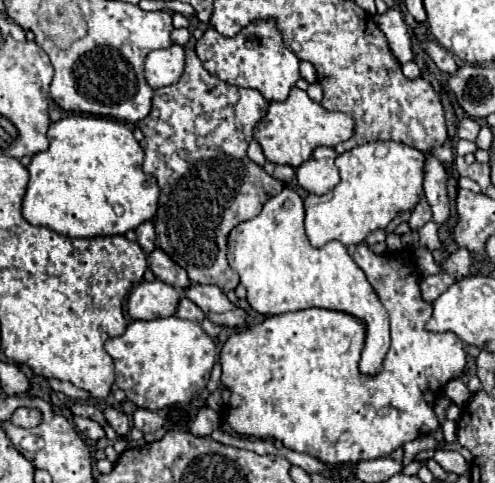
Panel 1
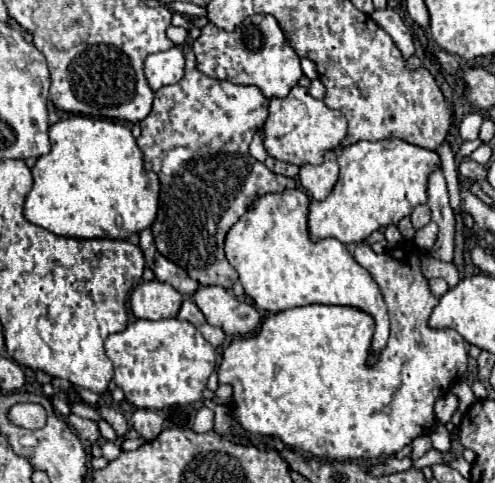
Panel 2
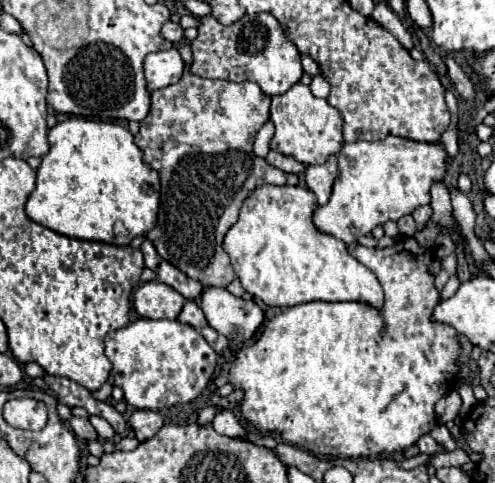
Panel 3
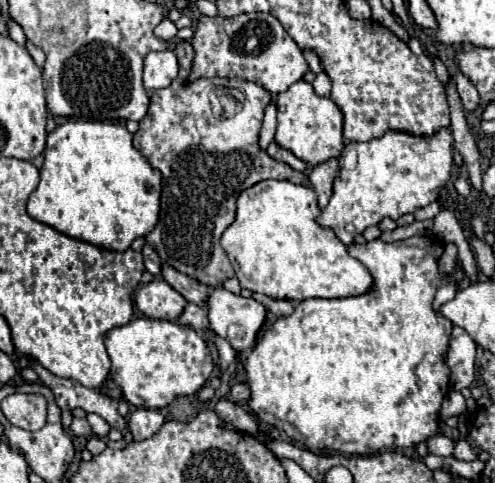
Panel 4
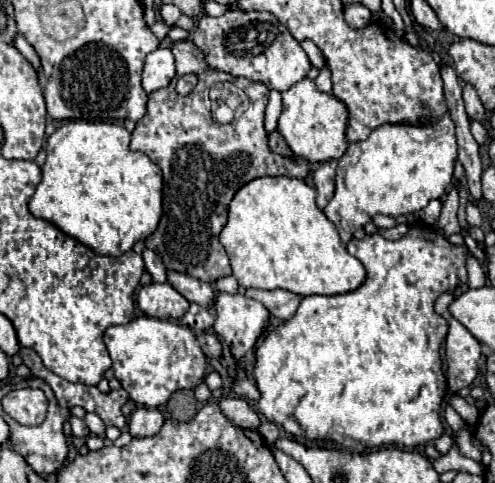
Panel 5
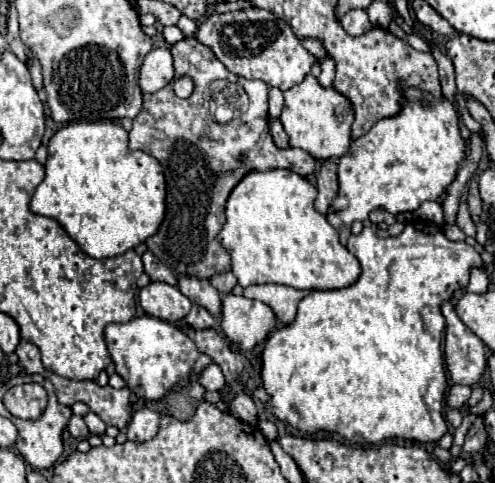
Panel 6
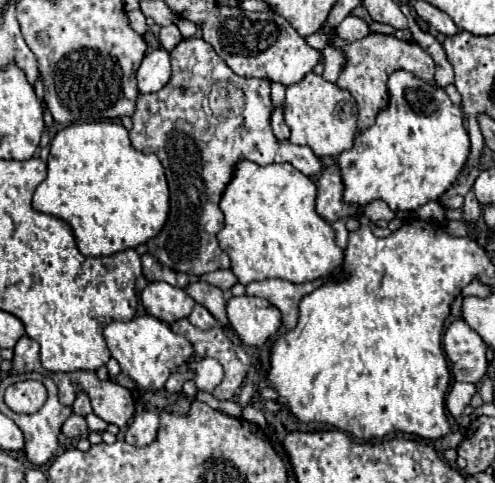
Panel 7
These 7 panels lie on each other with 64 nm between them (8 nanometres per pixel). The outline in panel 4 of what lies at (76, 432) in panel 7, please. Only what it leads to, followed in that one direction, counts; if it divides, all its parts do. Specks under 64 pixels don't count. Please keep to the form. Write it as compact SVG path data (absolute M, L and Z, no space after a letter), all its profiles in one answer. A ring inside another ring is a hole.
M74 418L72 420L72 432L76 434L76 436L92 436L92 430L90 430L90 424L86 422L86 418Z

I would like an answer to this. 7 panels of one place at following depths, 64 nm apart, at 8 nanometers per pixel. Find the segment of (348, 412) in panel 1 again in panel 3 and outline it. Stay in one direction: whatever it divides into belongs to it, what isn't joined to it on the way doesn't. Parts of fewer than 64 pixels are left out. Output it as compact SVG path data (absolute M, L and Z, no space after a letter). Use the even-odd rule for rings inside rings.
M408 238L408 240L398 240L390 248L356 246L354 248L354 256L356 256L358 262L362 262L366 268L370 268L376 274L378 282L384 288L384 304L382 304L380 312L378 312L378 308L374 308L370 304L364 304L364 302L322 302L322 300L314 300L314 302L308 302L308 304L298 304L298 306L286 308L286 312L280 312L278 316L274 316L264 326L264 330L262 330L258 340L254 340L250 346L242 346L236 352L236 358L230 360L224 366L222 374L216 378L218 384L230 382L236 388L242 386L242 390L246 392L246 396L242 400L242 416L246 418L246 422L254 424L258 430L280 432L284 442L296 444L296 446L306 446L308 452L312 452L316 456L324 456L324 458L336 458L336 456L376 458L376 456L382 456L382 454L400 452L400 450L416 444L420 436L428 434L436 426L434 406L444 394L448 394L452 390L454 376L458 374L456 360L458 360L460 346L458 346L456 330L452 326L448 326L448 324L432 320L432 310L434 310L434 306L438 302L438 294L436 294L438 290L434 286L434 274L430 272L430 264L434 262L434 250L420 246L414 238Z

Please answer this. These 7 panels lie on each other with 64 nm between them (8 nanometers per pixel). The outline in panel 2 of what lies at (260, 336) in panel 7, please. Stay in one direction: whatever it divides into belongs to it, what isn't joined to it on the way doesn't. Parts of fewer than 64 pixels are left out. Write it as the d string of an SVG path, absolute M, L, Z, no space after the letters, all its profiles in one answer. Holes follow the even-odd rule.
M200 286L192 300L206 316L206 322L222 328L228 336L248 336L260 324L260 312L252 304L240 302L220 286Z

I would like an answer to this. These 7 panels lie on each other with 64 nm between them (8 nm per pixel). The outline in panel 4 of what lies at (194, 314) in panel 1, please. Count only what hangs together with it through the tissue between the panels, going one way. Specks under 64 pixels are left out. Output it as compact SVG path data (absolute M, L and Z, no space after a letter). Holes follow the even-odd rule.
M188 304L184 308L184 312L182 312L182 316L178 318L178 322L184 324L184 326L194 328L200 334L208 332L208 328L210 328L210 324L208 324L208 310L204 306L196 306L196 304Z

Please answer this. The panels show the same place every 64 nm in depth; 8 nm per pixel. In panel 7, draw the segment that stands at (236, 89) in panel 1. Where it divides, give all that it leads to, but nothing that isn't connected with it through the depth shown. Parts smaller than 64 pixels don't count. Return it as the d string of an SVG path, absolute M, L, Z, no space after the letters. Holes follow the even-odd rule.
M194 36L188 40L182 40L170 54L172 58L172 76L170 82L156 94L140 94L136 100L136 110L132 114L132 130L130 130L130 142L138 152L144 154L156 154L166 168L166 178L170 186L170 216L162 232L148 240L148 252L156 256L164 266L172 268L174 272L184 272L184 274L206 274L214 272L220 268L230 268L230 258L226 252L220 250L216 234L224 226L224 214L218 206L220 196L226 188L226 184L232 178L234 164L238 160L252 160L260 166L274 164L274 162L290 162L294 168L298 168L306 176L314 176L324 168L324 162L320 156L312 152L308 146L296 146L288 140L276 140L272 134L270 126L270 114L272 114L272 100L270 100L270 80L264 78L242 78L236 76L228 64L214 52L214 48L204 42L202 38ZM218 80L228 80L234 86L240 86L244 92L244 110L238 116L208 116L202 108L202 100L206 90Z

